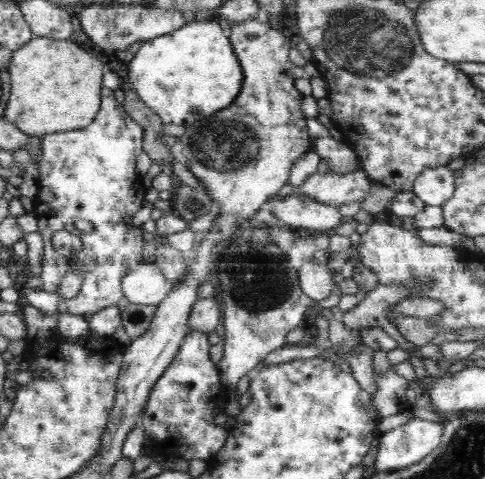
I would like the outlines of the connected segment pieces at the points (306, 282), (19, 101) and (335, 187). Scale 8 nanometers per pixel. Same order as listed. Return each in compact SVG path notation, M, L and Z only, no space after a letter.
M308 262L300 268L300 286L308 297L317 300L324 300L332 292L334 279L331 277L327 266L320 266L316 262Z
M33 36L14 52L8 72L11 89L4 116L29 136L42 136L87 127L100 110L103 64L92 53L82 49L70 39Z
M360 163L357 169L340 174L320 169L311 174L298 189L300 197L310 197L332 207L342 207L351 203L362 203L374 180L368 176Z

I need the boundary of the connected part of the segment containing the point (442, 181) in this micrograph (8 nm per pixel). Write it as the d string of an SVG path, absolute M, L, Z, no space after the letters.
M430 167L420 172L411 192L427 206L442 207L456 190L454 171L443 167Z

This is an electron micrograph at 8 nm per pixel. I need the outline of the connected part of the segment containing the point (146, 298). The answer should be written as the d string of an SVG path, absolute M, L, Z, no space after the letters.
M154 263L138 265L122 282L123 296L134 304L158 304L172 287Z

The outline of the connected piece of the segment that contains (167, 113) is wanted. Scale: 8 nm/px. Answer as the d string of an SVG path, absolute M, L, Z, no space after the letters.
M194 20L170 34L144 41L130 59L130 84L164 124L202 122L235 102L243 86L243 68L227 34L216 21Z

